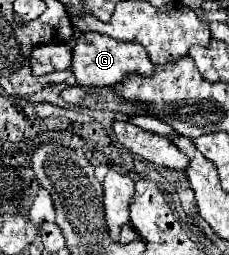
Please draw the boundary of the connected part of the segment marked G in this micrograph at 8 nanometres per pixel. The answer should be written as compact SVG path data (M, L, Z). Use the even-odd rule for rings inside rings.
M84 33L82 39L78 39L74 51L72 51L72 73L76 77L78 85L84 87L110 87L116 83L122 83L122 77L128 73L138 75L150 75L154 65L148 59L148 53L138 43L126 43L112 39L102 33Z

